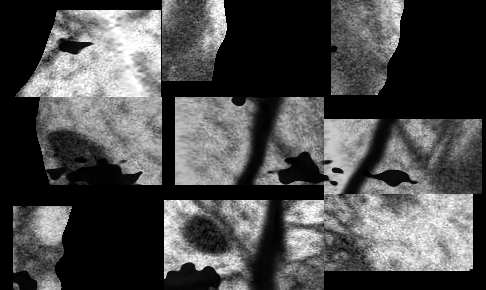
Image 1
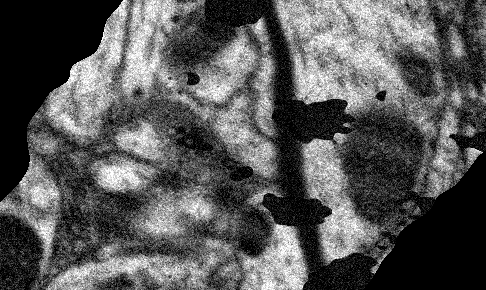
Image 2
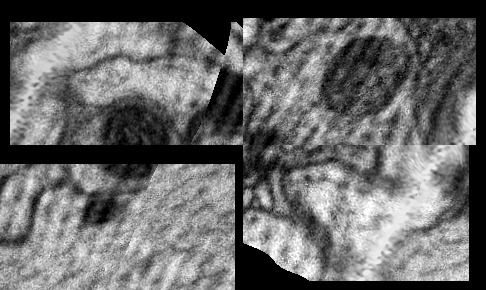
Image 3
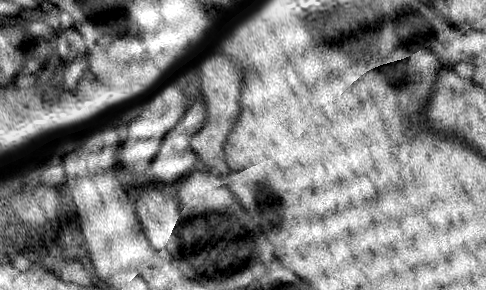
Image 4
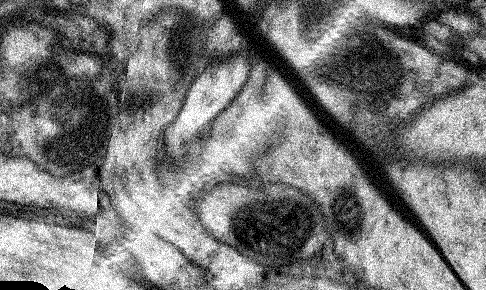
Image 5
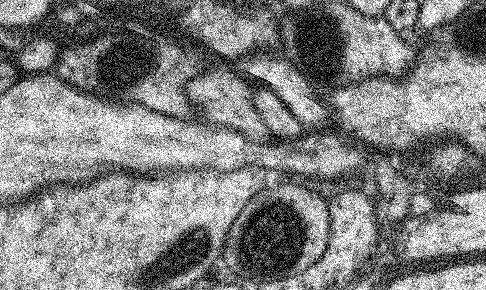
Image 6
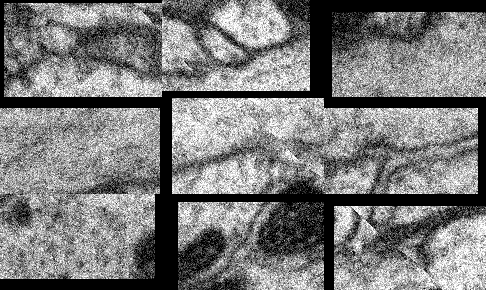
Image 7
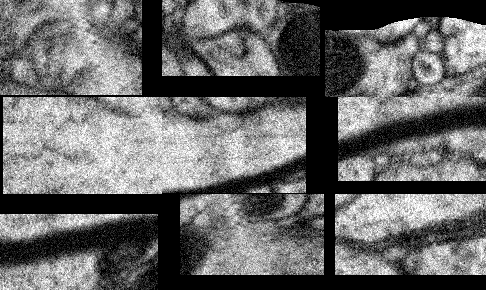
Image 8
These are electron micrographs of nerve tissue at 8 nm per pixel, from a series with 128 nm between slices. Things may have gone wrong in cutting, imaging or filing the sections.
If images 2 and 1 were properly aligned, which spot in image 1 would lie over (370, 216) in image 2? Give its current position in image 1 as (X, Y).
(75, 142)

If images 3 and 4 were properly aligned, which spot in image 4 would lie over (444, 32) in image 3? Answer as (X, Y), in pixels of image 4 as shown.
(58, 241)

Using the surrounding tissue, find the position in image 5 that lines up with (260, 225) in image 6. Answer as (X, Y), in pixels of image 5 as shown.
(275, 212)

